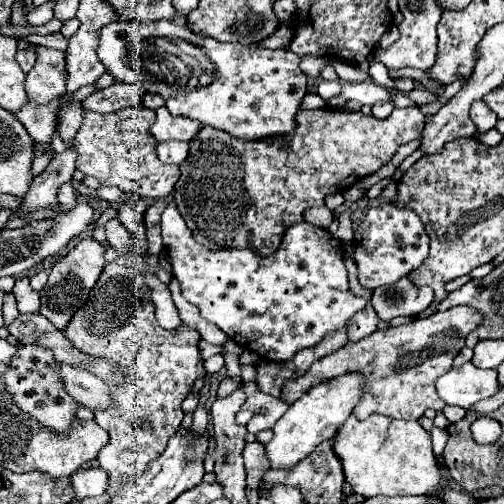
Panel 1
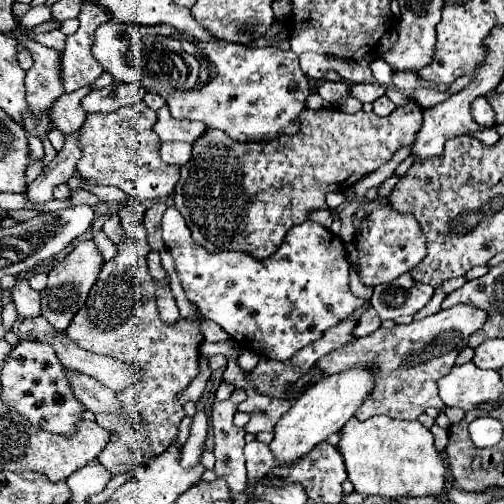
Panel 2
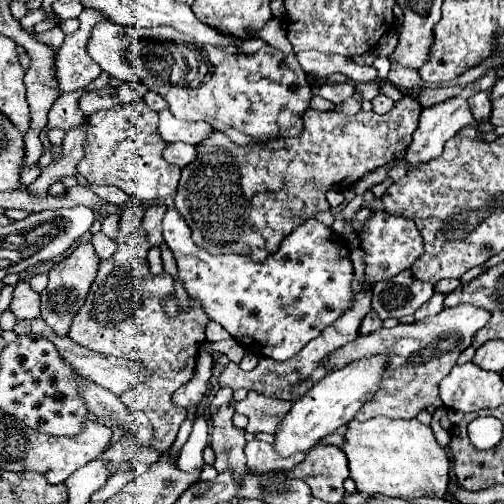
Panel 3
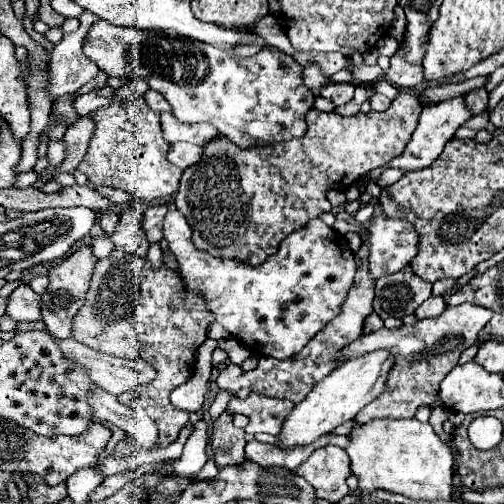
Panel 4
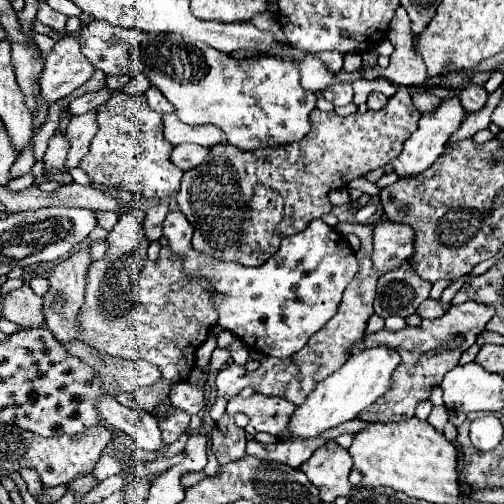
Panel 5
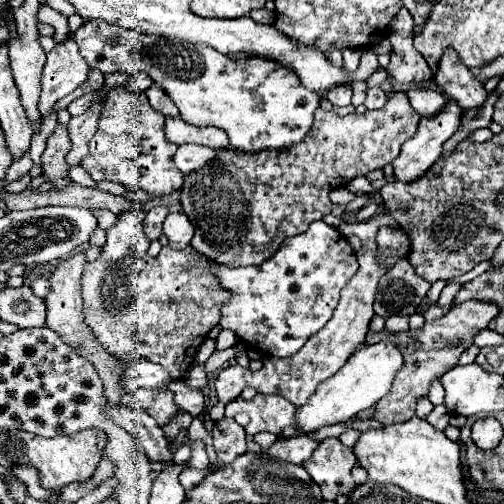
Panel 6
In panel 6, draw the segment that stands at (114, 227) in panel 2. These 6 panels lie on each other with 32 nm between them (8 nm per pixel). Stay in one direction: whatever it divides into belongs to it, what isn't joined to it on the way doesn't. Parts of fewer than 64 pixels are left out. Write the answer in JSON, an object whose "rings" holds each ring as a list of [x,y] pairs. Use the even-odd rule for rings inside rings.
{"rings":[[[92,210],[92,214],[98,218],[100,228],[110,228],[116,222],[116,214],[110,210]]]}

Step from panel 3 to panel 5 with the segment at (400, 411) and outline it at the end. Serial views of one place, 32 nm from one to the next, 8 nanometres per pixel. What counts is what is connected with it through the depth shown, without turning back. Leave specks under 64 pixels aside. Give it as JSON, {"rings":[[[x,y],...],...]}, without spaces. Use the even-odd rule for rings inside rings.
{"rings":[[[464,302],[458,306],[450,306],[442,318],[422,320],[422,324],[418,328],[408,326],[400,332],[380,330],[376,334],[366,334],[364,340],[352,348],[352,352],[364,350],[364,348],[374,348],[374,346],[382,344],[382,346],[392,346],[396,352],[400,352],[402,362],[400,362],[400,368],[396,368],[396,372],[392,376],[390,390],[380,400],[376,400],[376,404],[366,408],[360,414],[360,420],[400,422],[400,420],[412,418],[416,404],[420,400],[428,400],[432,386],[440,384],[444,374],[458,364],[462,352],[474,344],[474,338],[484,330],[484,326],[492,320],[494,314],[496,314],[494,306],[486,306],[480,302]]]}

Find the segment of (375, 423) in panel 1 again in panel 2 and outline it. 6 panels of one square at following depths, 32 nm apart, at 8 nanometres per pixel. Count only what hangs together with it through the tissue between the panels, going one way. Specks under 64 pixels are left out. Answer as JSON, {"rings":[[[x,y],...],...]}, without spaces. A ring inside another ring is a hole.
{"rings":[[[372,416],[364,422],[352,418],[342,428],[338,444],[348,468],[348,480],[364,496],[404,498],[404,496],[442,496],[446,482],[446,454],[434,446],[432,432],[418,420],[394,420]]]}

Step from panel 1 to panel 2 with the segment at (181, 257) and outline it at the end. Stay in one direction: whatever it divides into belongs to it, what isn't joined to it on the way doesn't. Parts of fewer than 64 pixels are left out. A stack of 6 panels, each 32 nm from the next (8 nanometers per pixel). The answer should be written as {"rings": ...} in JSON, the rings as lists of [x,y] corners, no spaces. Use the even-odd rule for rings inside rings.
{"rings":[[[174,206],[164,212],[162,230],[164,244],[172,252],[186,298],[198,306],[206,320],[222,326],[238,344],[242,344],[246,350],[256,352],[258,356],[282,362],[290,360],[300,348],[318,340],[328,328],[340,322],[340,318],[348,316],[354,308],[362,304],[362,300],[350,292],[350,262],[346,258],[348,254],[342,238],[314,220],[306,220],[304,224],[292,228],[292,232],[288,232],[288,236],[284,238],[282,246],[264,260],[252,260],[252,256],[244,252],[210,254],[206,248],[200,248],[192,240],[190,228]]]}

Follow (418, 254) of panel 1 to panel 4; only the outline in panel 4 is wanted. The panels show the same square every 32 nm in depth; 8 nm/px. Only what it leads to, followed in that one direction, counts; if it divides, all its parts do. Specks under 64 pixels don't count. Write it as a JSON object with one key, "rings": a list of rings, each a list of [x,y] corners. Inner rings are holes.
{"rings":[[[384,214],[372,218],[370,226],[370,272],[374,278],[398,272],[416,256],[418,236],[406,220],[388,218]]]}

